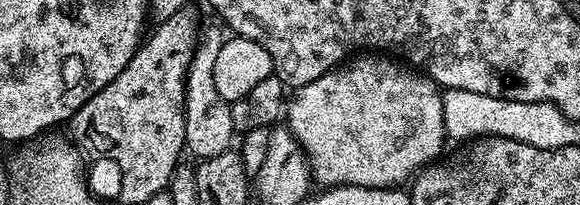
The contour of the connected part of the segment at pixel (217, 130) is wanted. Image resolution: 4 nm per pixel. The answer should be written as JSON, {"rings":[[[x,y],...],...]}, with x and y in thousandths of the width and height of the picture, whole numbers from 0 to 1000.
{"rings":[[[359,161],[338,205],[338,244],[321,366],[317,410],[317,576],[321,580],[321,659],[317,702],[322,741],[333,746],[338,776],[383,756],[383,737],[402,722],[400,668],[409,663],[407,624],[397,580],[397,502],[376,463],[376,424],[369,424],[369,307],[376,293],[376,249],[383,180],[372,161]]]}

